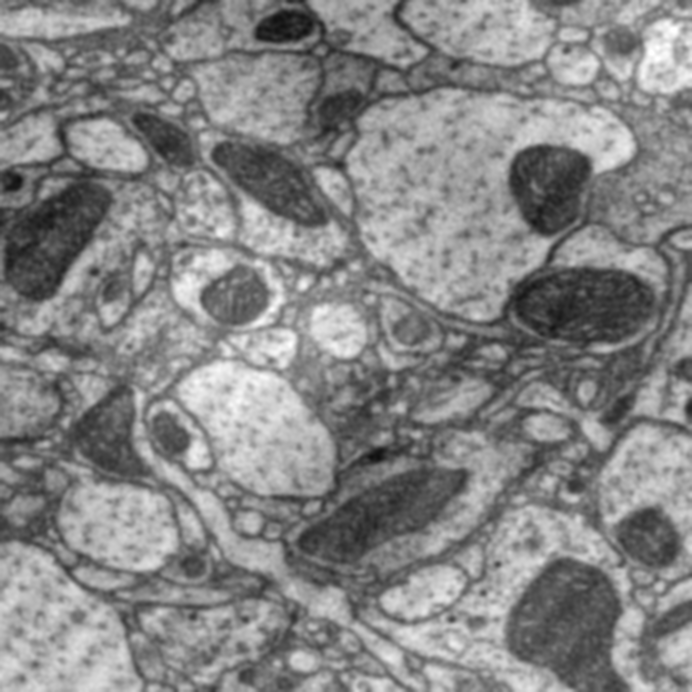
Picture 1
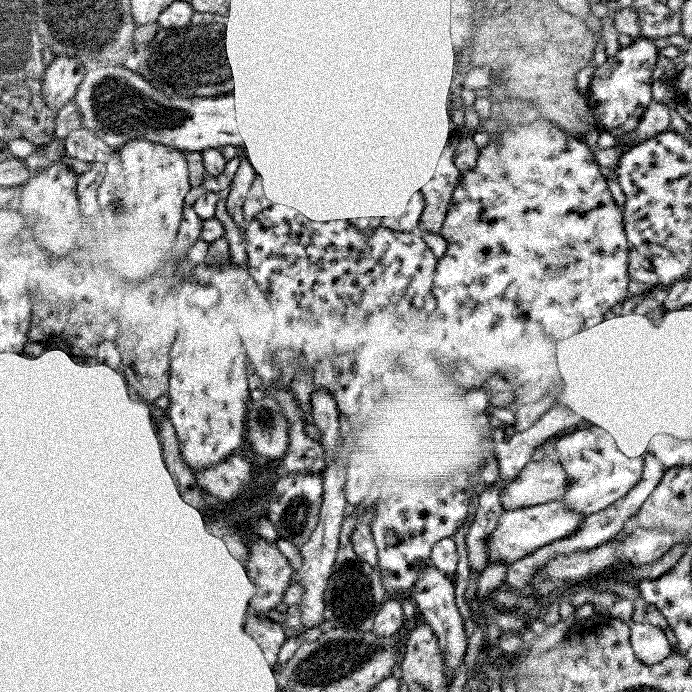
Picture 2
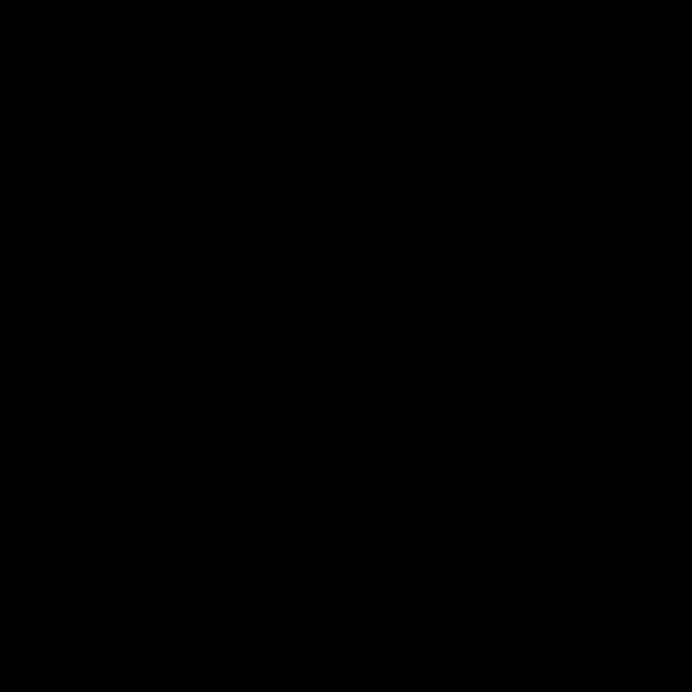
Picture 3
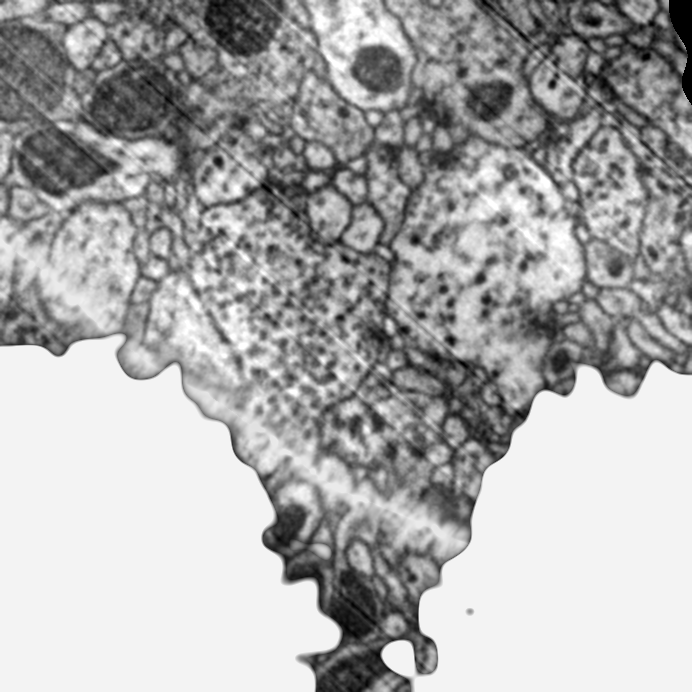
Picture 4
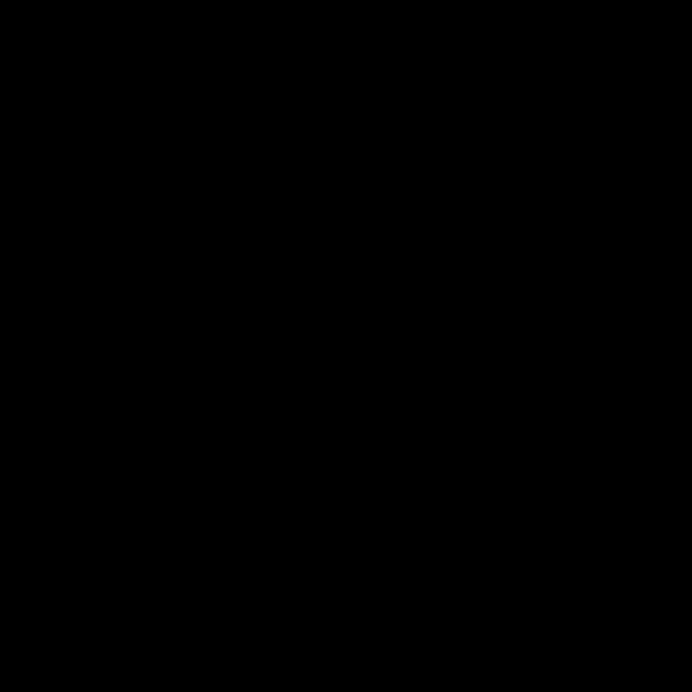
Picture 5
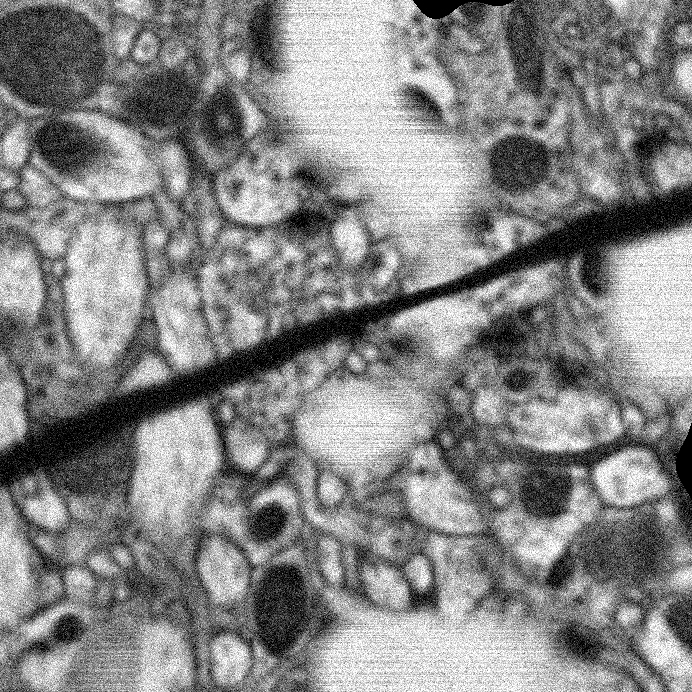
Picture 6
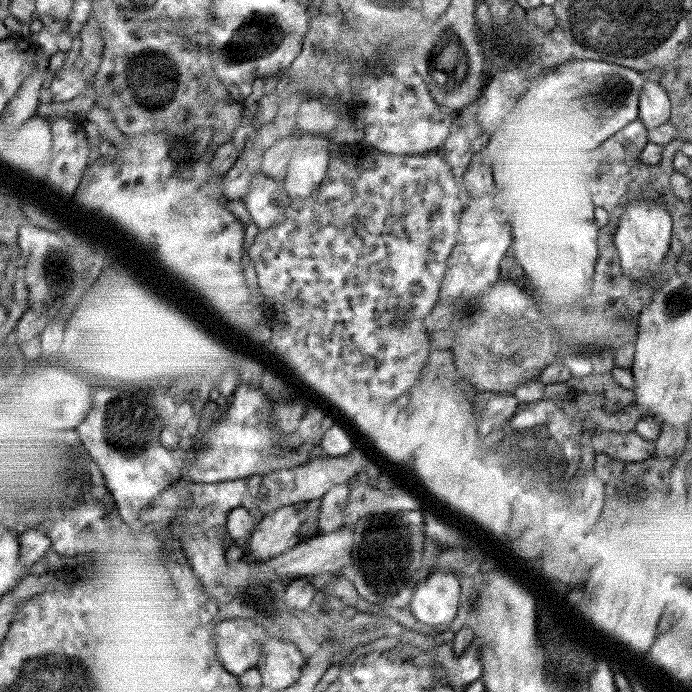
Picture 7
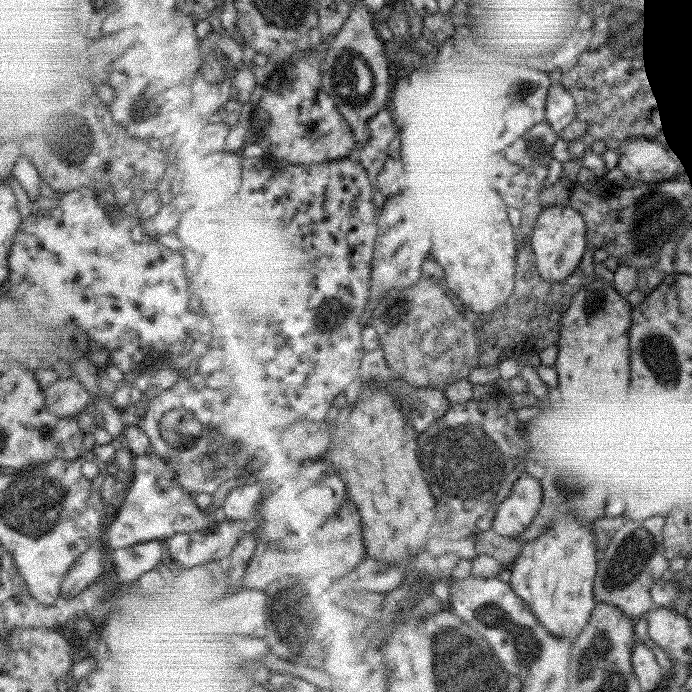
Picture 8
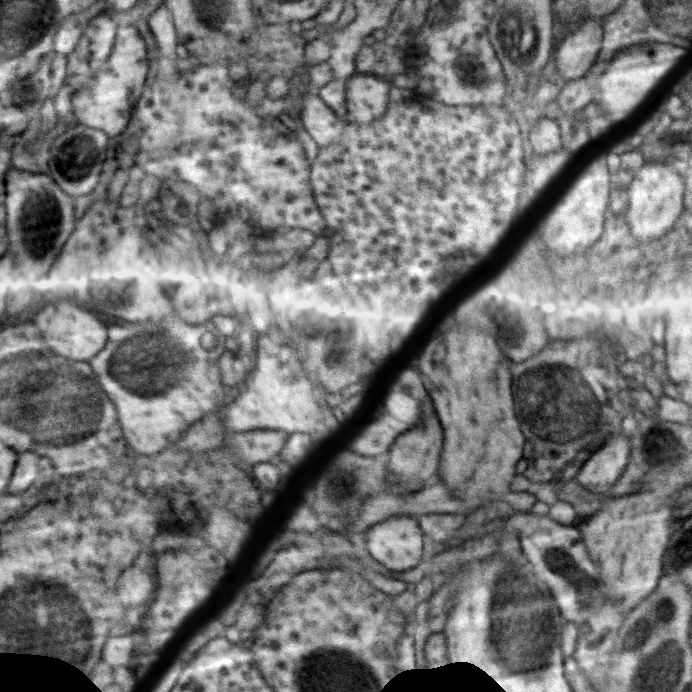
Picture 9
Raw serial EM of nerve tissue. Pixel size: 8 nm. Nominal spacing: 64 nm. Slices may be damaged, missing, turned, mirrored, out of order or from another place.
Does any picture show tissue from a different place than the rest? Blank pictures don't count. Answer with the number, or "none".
1

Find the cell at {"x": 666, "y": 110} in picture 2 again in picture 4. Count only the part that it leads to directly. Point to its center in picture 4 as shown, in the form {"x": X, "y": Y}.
{"x": 566, "y": 141}

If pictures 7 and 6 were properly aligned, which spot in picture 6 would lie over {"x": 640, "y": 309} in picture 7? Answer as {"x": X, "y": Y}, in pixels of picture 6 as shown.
{"x": 22, "y": 377}

